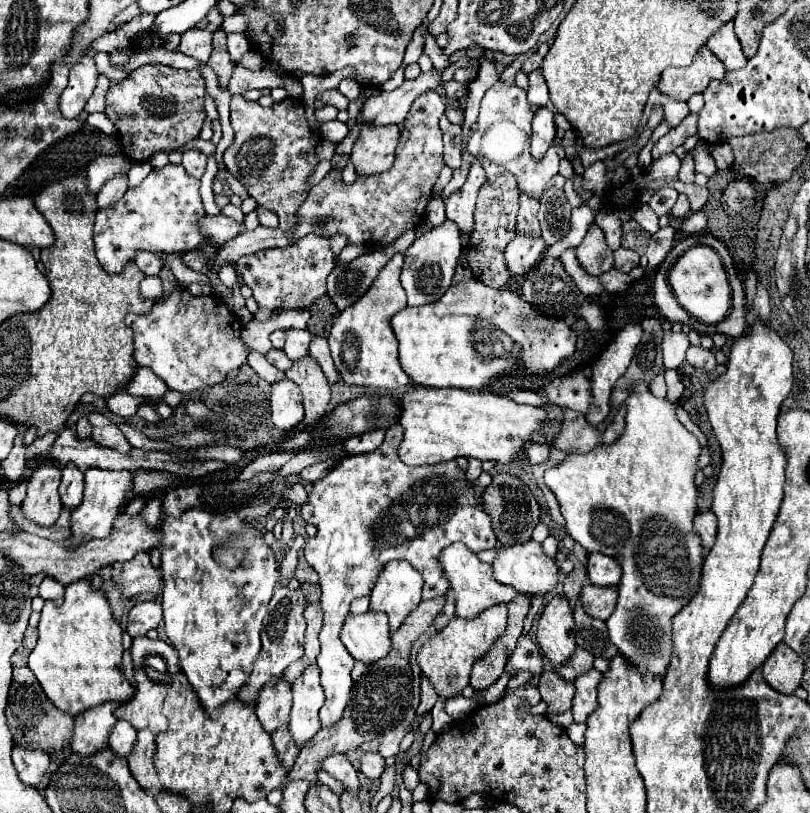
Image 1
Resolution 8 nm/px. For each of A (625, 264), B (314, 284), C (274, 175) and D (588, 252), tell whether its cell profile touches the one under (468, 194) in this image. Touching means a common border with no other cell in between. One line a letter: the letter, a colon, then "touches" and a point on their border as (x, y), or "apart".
A: apart
B: apart
C: apart
D: apart

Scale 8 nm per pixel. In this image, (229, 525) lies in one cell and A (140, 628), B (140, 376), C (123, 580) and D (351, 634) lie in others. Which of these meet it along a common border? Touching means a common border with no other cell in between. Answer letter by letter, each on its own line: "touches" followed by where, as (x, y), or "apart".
A: touches (162, 610)
B: apart
C: touches (161, 580)
D: apart

